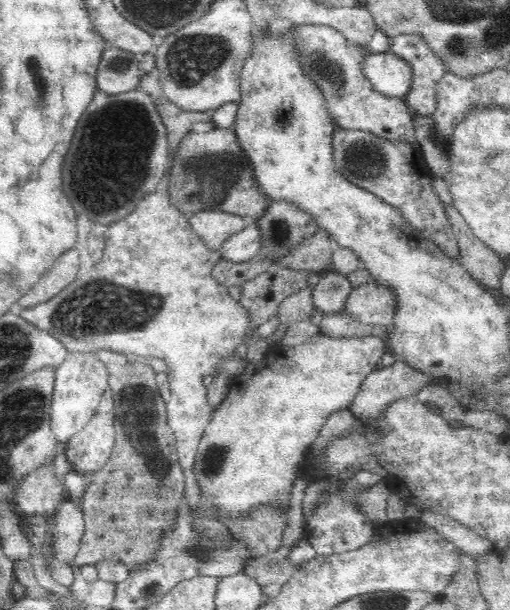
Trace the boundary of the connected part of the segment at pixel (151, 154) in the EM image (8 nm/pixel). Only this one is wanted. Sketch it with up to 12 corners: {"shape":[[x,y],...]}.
{"shape":[[97,91],[62,170],[108,227],[156,190],[166,125],[147,92]]}

